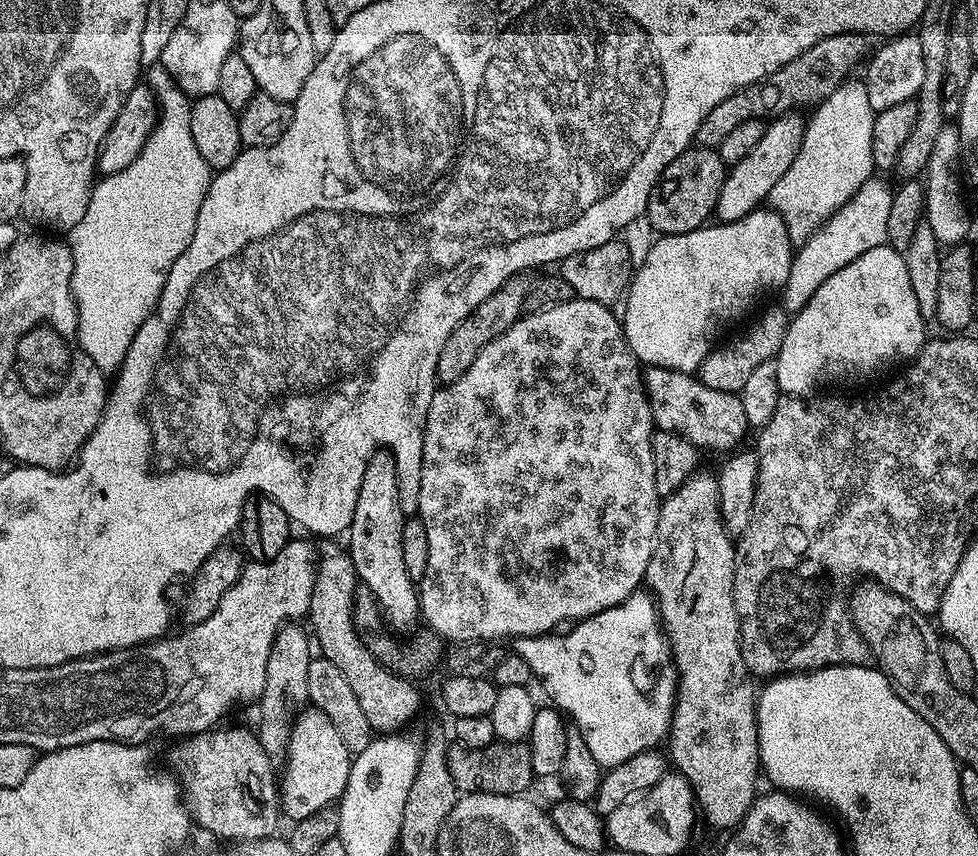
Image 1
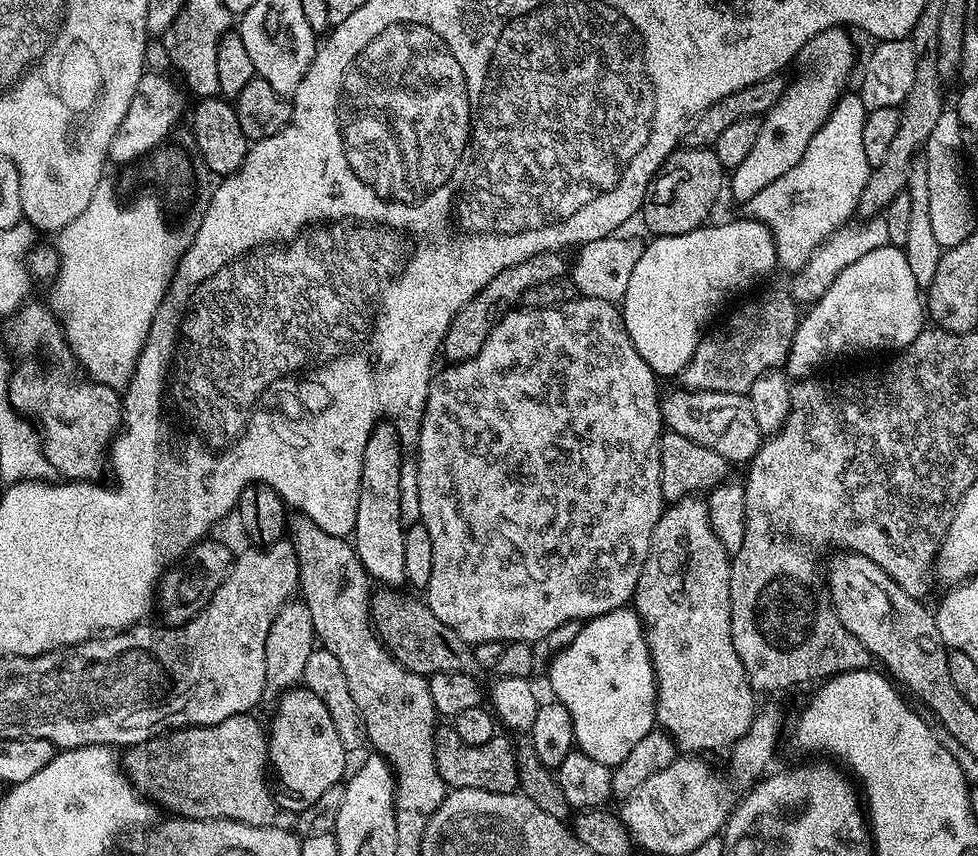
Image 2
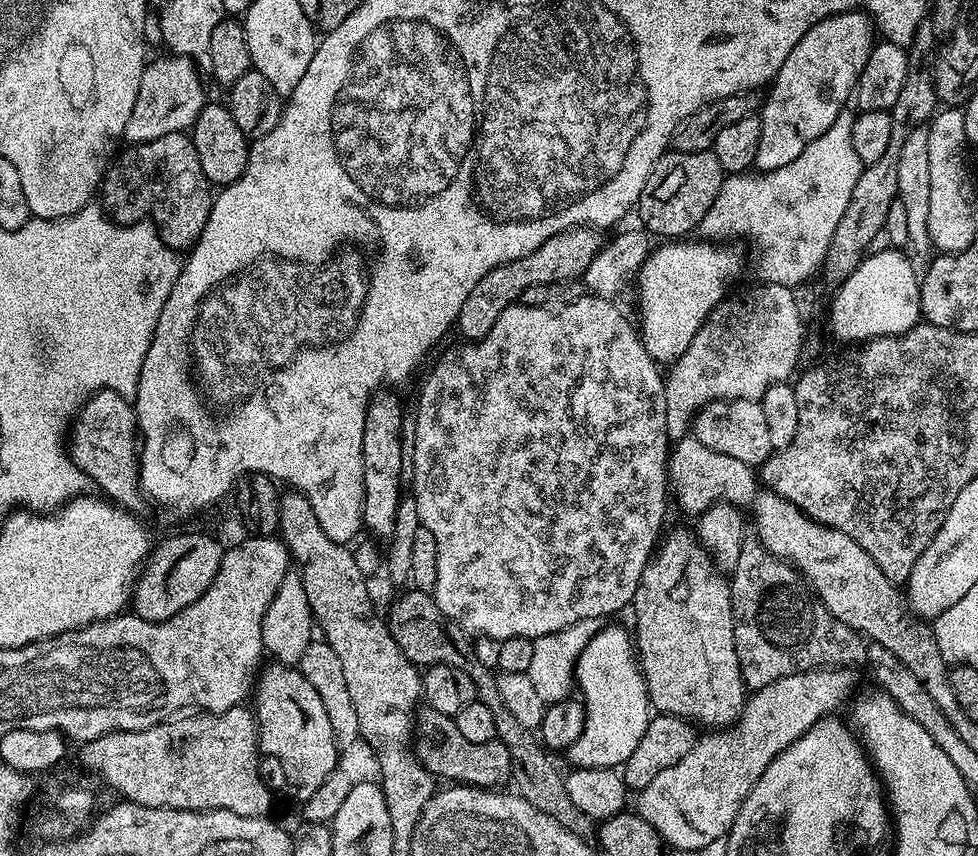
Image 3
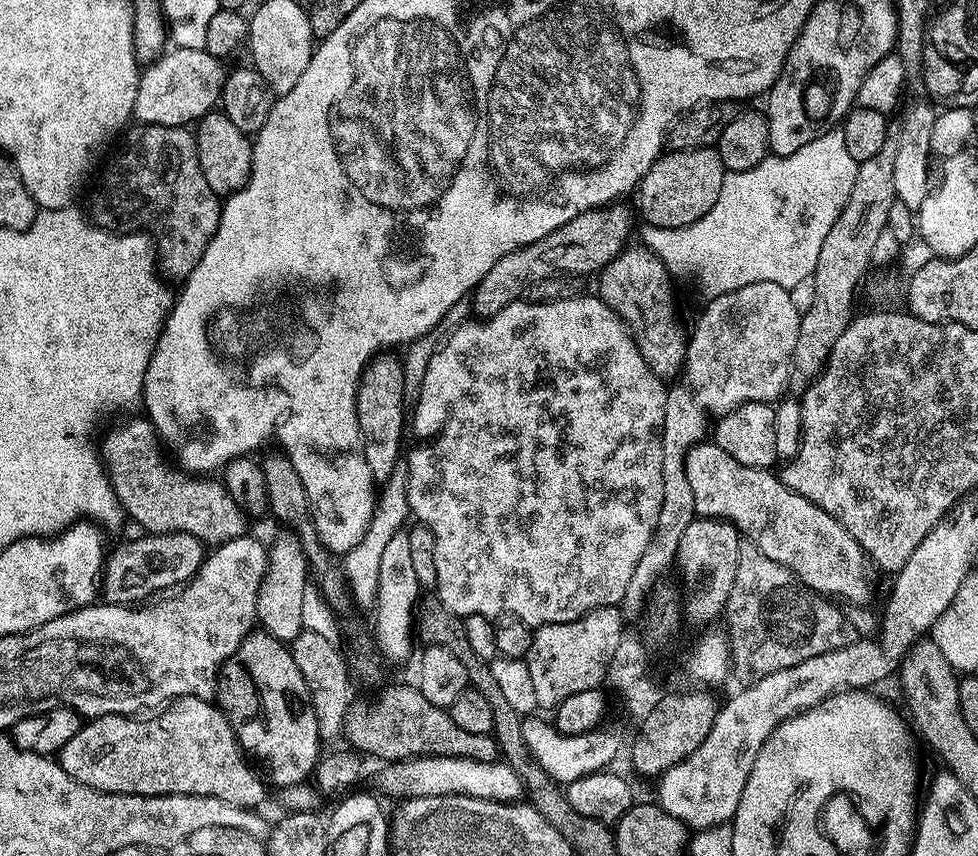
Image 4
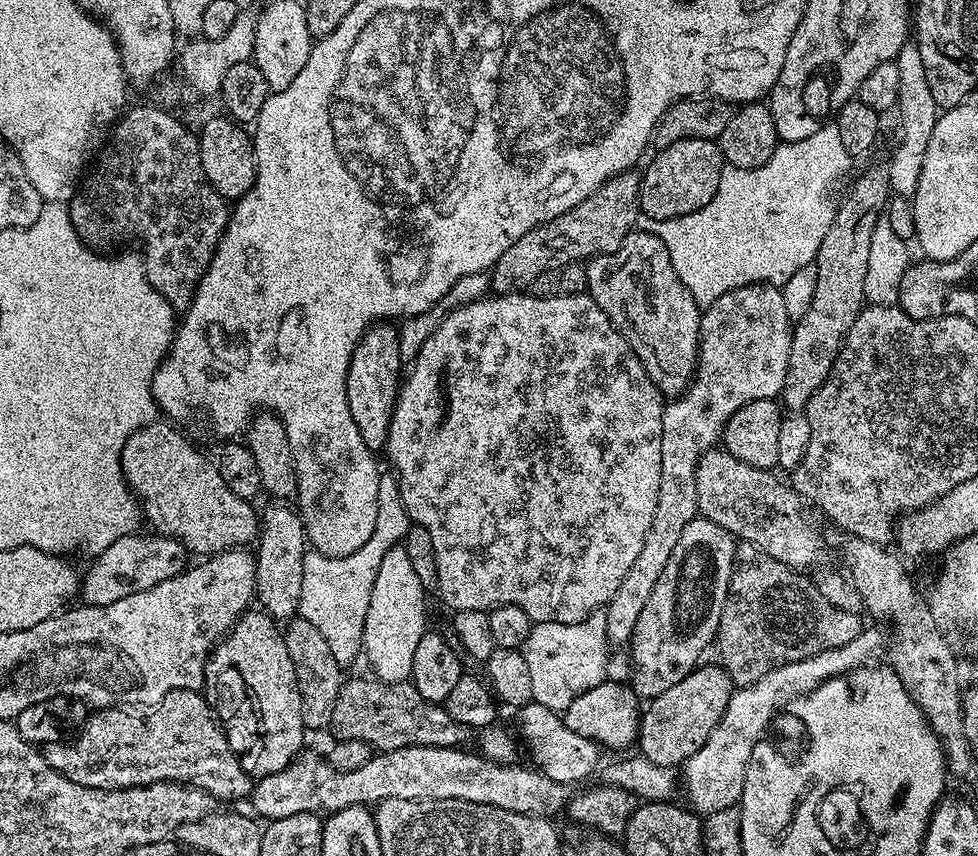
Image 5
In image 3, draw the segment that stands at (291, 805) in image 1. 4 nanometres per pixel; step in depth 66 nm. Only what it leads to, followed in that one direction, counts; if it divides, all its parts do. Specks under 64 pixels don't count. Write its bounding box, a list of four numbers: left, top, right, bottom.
[254,662,338,798]

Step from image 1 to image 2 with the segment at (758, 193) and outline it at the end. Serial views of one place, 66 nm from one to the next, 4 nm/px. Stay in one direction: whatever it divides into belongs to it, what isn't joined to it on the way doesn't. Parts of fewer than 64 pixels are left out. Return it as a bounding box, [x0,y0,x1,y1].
[730,26,856,202]

